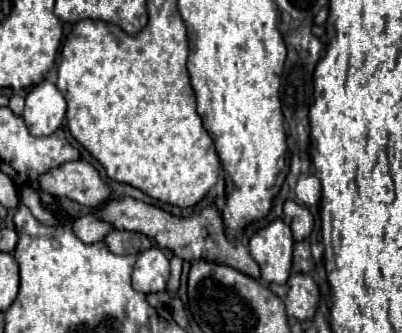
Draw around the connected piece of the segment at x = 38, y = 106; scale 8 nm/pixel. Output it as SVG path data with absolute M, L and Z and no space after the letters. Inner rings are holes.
M44 81L28 91L22 119L32 135L36 137L52 135L62 127L64 115L66 115L66 99L62 97L62 93L56 89L54 83Z

